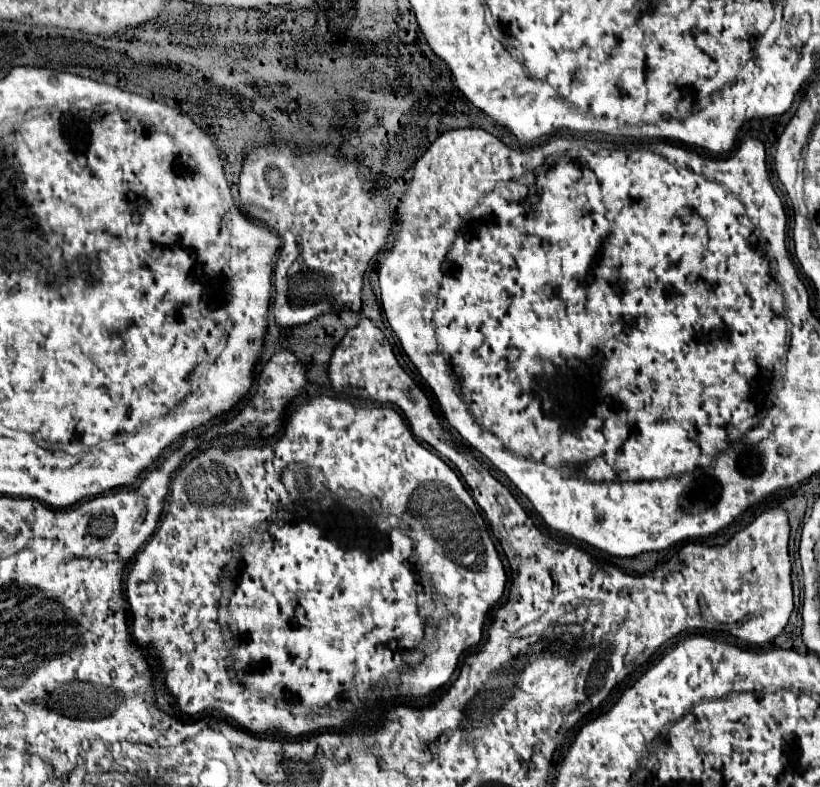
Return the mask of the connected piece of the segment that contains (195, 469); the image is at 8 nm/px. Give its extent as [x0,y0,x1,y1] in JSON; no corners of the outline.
[125,395,507,739]

